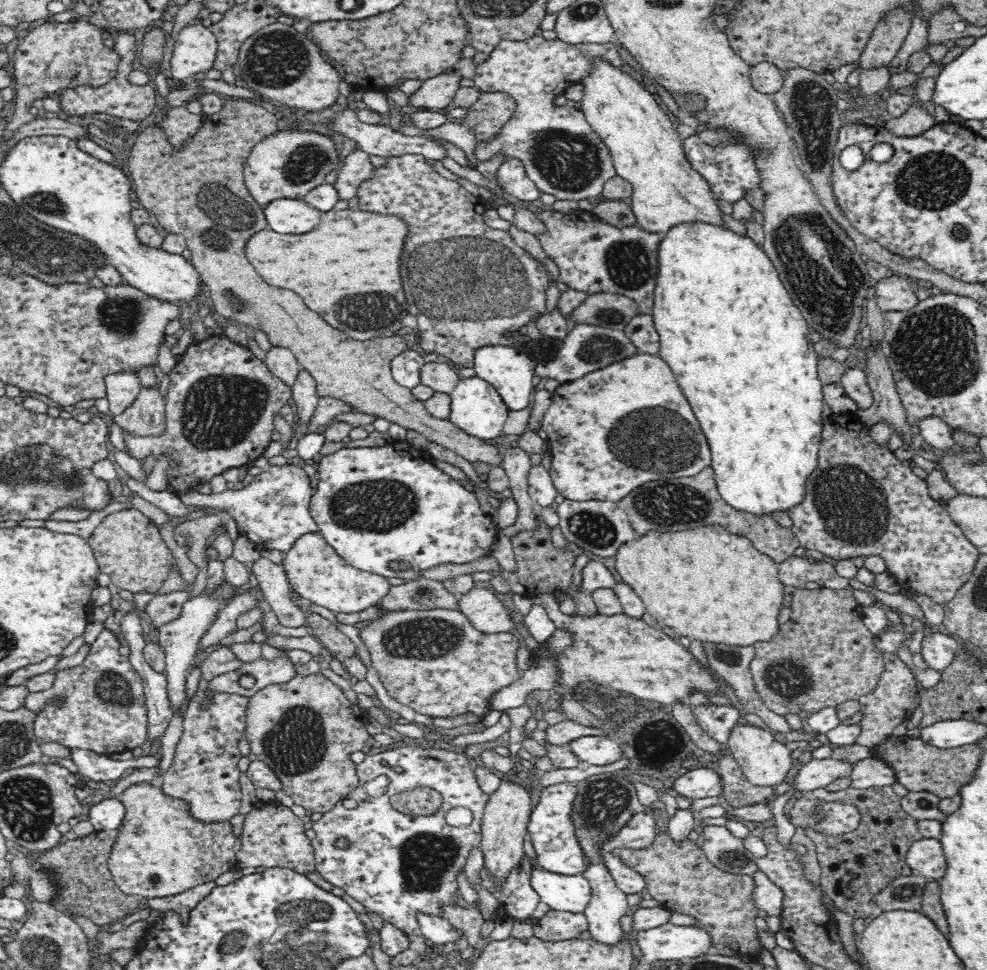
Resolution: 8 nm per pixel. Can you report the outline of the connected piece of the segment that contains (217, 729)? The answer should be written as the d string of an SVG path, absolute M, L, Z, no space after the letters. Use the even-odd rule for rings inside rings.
M222 646L217 650L210 653L208 658L203 661L203 664L200 667L200 684L194 698L189 702L186 710L184 710L183 714L183 733L182 736L179 738L175 754L173 756L173 764L170 766L170 769L164 773L164 782L162 782L162 791L166 793L166 795L176 798L182 799L186 801L190 805L190 813L194 819L198 819L198 821L210 823L210 822L223 822L223 821L230 821L236 814L239 814L240 804L242 804L242 794L240 788L240 770L238 767L238 762L241 758L240 750L236 747L238 744L238 740L242 738L242 734L244 734L246 730L246 709L249 703L249 699L243 697L242 695L237 694L230 694L230 693L207 693L213 692L213 690L209 690L209 682L216 678L218 675L224 674L226 672L232 672L232 670L238 670L240 666L242 666L244 662L240 661L231 651L228 649L227 646Z

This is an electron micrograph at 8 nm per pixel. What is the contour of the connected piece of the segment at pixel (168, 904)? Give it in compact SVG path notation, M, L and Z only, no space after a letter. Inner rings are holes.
M215 881L207 882L207 884L194 886L175 896L150 898L148 904L153 910L159 910L161 913L166 910L176 910L178 914L181 914L181 918L186 919L188 912L210 894L216 886L218 883Z

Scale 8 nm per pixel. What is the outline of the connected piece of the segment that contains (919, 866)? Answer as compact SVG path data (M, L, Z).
M922 838L912 842L904 860L913 874L925 876L928 880L936 880L944 876L947 862L942 845L936 838Z

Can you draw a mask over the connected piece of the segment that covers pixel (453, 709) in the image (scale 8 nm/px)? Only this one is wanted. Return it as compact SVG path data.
M460 610L390 611L377 618L359 632L371 660L371 666L378 676L389 696L419 712L433 718L452 718L458 714L474 712L486 715L488 698L501 688L519 679L516 669L516 650L521 642L517 634L498 633L484 634L472 626L468 617Z

